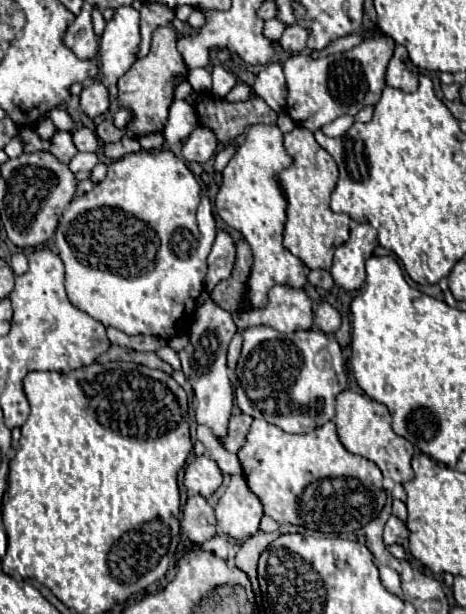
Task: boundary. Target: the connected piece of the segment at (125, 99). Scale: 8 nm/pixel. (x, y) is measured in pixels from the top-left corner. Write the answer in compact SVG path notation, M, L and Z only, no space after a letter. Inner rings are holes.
M165 25L165 27L157 27L153 31L153 39L151 39L151 51L147 57L135 61L131 65L131 69L119 77L119 101L133 109L135 119L133 123L125 129L117 129L113 125L111 118L107 118L100 123L95 133L101 137L105 143L114 143L119 141L123 136L139 137L141 133L155 133L155 131L163 131L165 123L167 123L167 113L169 113L169 105L173 103L173 91L177 87L179 81L187 79L187 67L183 57L179 55L177 47L175 47L177 35L175 29Z

